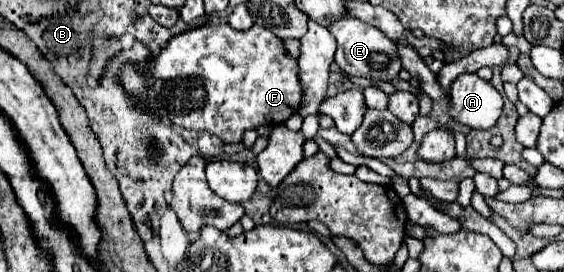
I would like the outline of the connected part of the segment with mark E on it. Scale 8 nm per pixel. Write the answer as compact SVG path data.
M344 16L342 20L334 20L328 26L328 30L338 42L334 62L348 76L364 76L364 78L380 80L380 82L386 82L386 80L392 80L398 76L400 60L396 56L396 44L392 44L392 40L386 34L382 34L378 28L368 26L366 22L360 22L356 18Z

